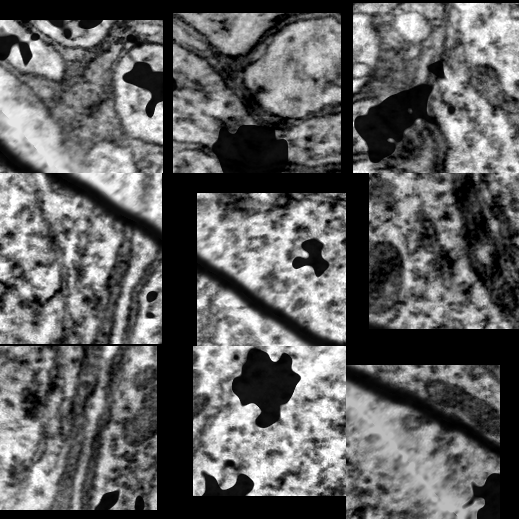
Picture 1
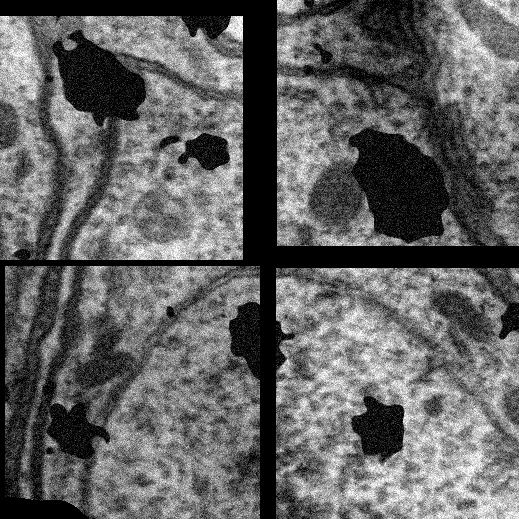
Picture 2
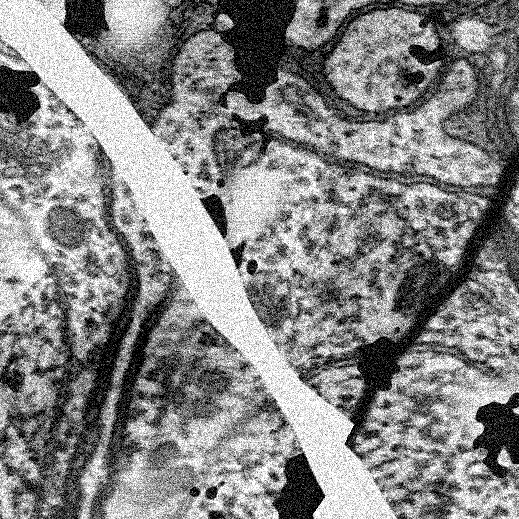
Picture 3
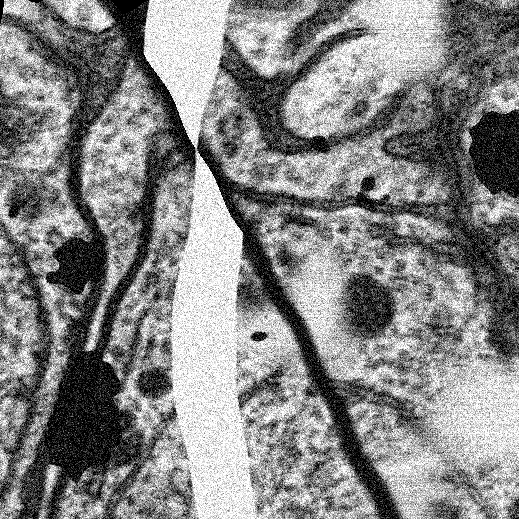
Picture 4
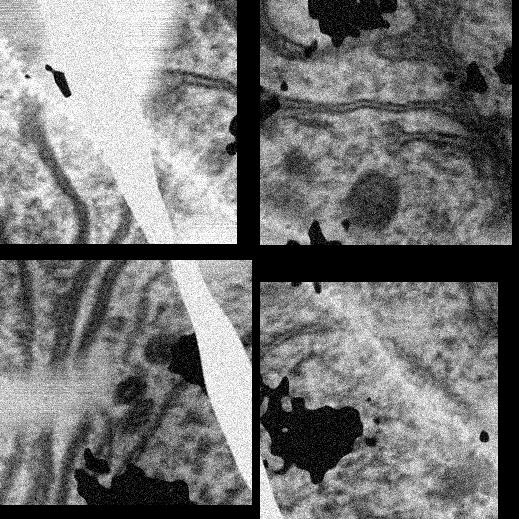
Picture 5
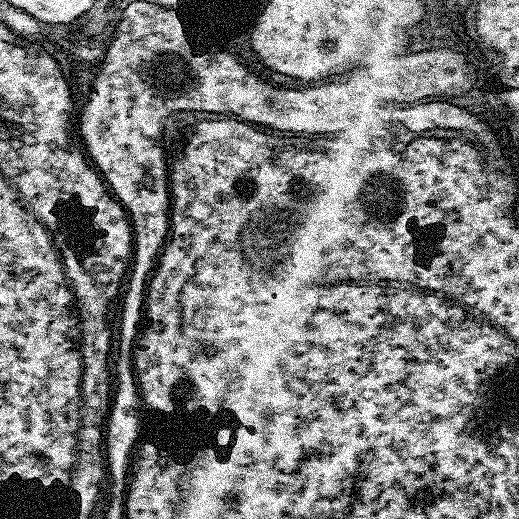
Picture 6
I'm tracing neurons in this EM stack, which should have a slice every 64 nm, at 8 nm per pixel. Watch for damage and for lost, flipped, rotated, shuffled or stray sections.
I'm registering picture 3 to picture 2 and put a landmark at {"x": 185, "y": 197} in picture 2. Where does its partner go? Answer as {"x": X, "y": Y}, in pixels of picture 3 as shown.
{"x": 294, "y": 278}

